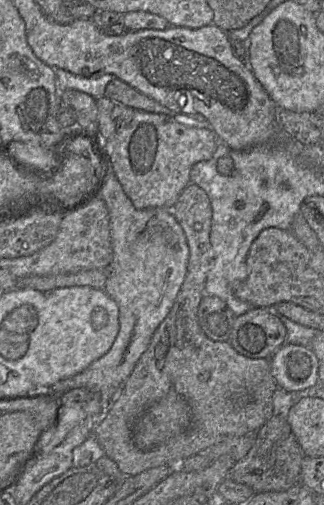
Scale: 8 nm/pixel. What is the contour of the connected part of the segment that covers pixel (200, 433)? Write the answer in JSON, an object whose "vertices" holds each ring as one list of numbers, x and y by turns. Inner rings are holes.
{"vertices":[[188,184,179,195,172,213,182,227,189,247,186,277,169,313,155,330,147,349,107,412,95,424,92,433,103,448,104,454,117,464,124,476,137,475,158,466,180,463,223,441,256,433,274,415,273,397,279,389,272,377,268,358,251,359,242,356,228,341,219,342,208,338,198,323,198,307,203,298,210,269,212,209,206,192,195,184],[171,391,177,392,189,404,192,413,190,428,151,450,143,451,137,448,132,440,135,422,149,407]]}

